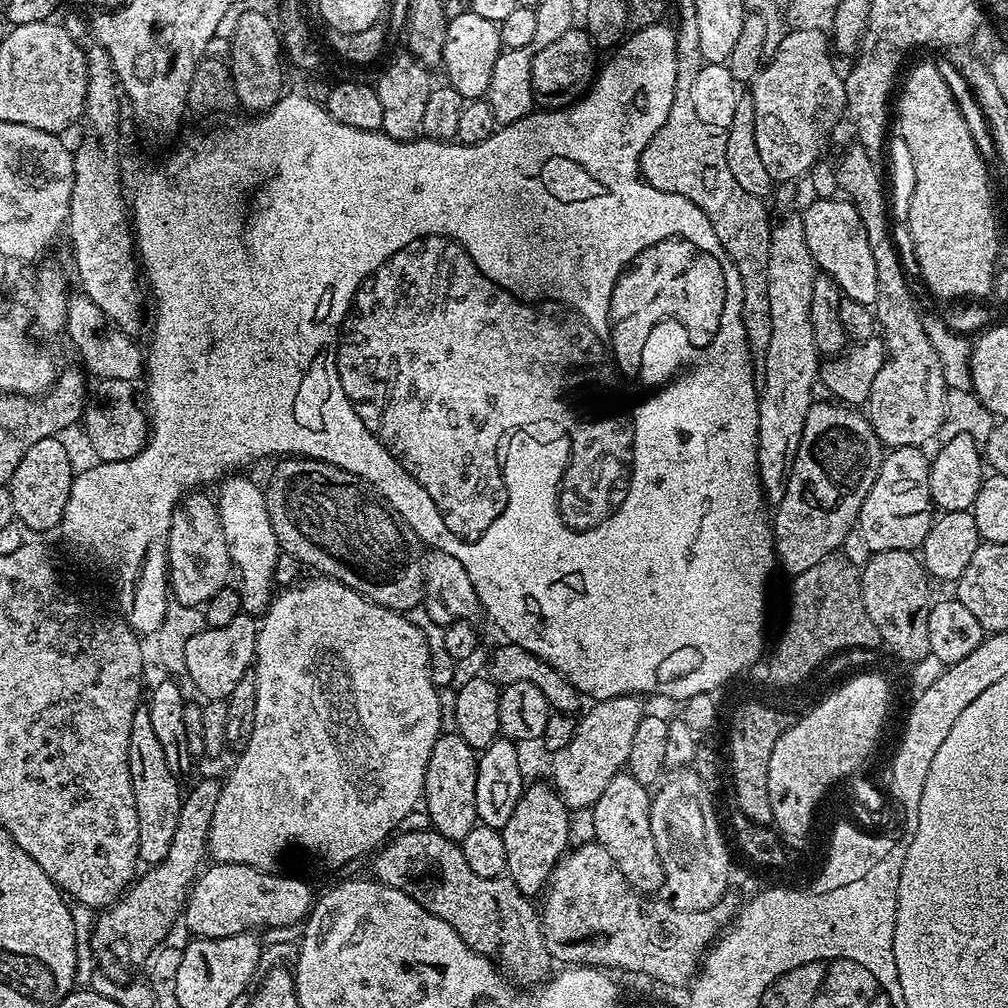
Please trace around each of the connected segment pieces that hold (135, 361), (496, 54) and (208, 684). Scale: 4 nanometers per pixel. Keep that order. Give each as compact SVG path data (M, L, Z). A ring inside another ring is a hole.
M76 292L69 297L64 332L85 359L83 367L90 374L92 372L96 375L97 381L130 380L136 382L139 381L139 376L141 379L146 368L145 353L143 351L140 353L140 348L131 335L120 331L113 323L109 323L104 312L85 293Z
M468 12L461 14L458 18L448 21L446 26L446 40L442 44L442 54L440 64L444 72L448 75L446 84L452 87L461 95L464 101L479 100L487 97L490 86L490 74L494 74L494 62L498 62L502 51L500 42L500 26L490 22L490 18L481 18L479 14Z
M238 615L227 626L218 626L217 628L204 627L194 639L186 646L186 658L184 659L184 670L187 679L192 679L192 684L201 692L205 701L213 700L227 701L229 694L242 682L244 676L249 675L256 658L256 633L258 624L251 615Z

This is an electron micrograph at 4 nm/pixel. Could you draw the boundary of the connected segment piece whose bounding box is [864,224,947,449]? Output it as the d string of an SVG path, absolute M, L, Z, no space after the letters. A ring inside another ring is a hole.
M865 224L864 227L878 277L872 309L886 355L868 395L866 415L885 447L923 447L939 435L947 419L947 386L942 366L923 328L921 313L916 312L916 304L892 240L891 225L880 228L880 224Z

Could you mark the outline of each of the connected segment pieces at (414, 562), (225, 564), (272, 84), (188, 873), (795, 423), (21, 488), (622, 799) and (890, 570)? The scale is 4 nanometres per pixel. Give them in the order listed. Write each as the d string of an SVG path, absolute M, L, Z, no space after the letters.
M284 458L279 461L280 477L266 492L270 522L280 542L280 551L313 568L313 573L350 586L367 600L401 614L411 613L425 603L424 556L408 556L410 532L374 485L358 474L324 460Z
M192 490L176 508L168 535L168 583L175 603L200 608L219 591L229 587L234 576L226 534L222 530L220 510L215 499Z
M260 10L246 13L236 24L236 33L232 36L232 60L230 59L236 102L241 109L244 107L248 111L245 113L259 114L265 112L280 101L281 95L285 91L284 68L280 65L280 60L282 62L281 39L279 33L276 32L275 24L268 20Z
M219 779L200 780L189 792L187 789L178 814L178 830L174 830L174 842L170 842L170 854L166 854L160 864L151 865L148 876L141 875L112 907L97 915L100 917L92 932L92 948L98 963L112 964L117 960L128 964L143 956L151 957L167 941L164 939L181 919L188 893L209 855L210 822L214 818L214 806L218 806L221 787Z
M799 215L786 217L773 227L770 242L770 347L766 349L762 387L758 392L758 470L765 497L772 502L783 498L788 488L788 476L798 454L798 442L802 442L806 414L814 403L812 391L818 388L822 356L816 350L814 326L810 322L810 297L814 295L817 274L810 246L806 246L803 219Z
M56 436L42 438L42 442L34 442L34 446L26 450L25 457L18 464L18 470L14 470L10 487L16 520L29 533L48 532L51 528L59 529L60 519L66 510L66 502L70 498L73 475L69 455Z
M623 770L590 808L595 843L601 844L606 854L614 858L628 885L641 894L656 894L664 887L662 862L658 858L658 846L654 846L654 833L650 831L651 805L652 796L646 785Z
M915 551L873 552L860 568L862 606L866 606L870 622L878 626L883 647L888 647L900 660L917 662L931 653L928 627L934 595L928 589L928 584L930 585L929 574Z

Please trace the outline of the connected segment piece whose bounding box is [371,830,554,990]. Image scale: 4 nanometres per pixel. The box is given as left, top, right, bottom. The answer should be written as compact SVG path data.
M435 830L428 832L404 832L393 835L371 857L371 875L379 884L385 884L391 888L402 890L418 902L418 906L425 908L430 914L442 918L442 922L449 924L478 954L482 954L486 959L492 961L497 969L513 985L524 990L532 990L545 983L553 975L554 961L550 953L546 950L544 941L544 927L540 925L541 913L536 908L533 901L514 882L508 879L507 875L498 878L478 878L474 870L470 870L470 865L466 862L466 854L462 854L459 843Z

